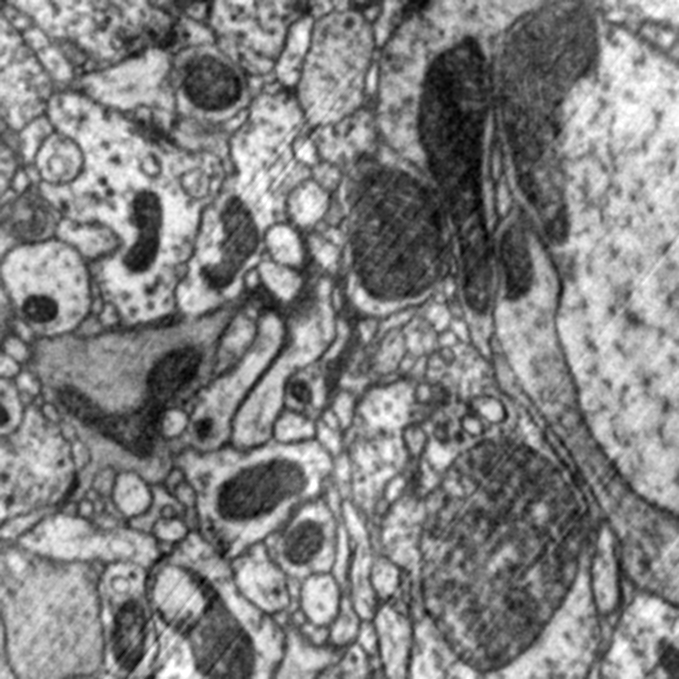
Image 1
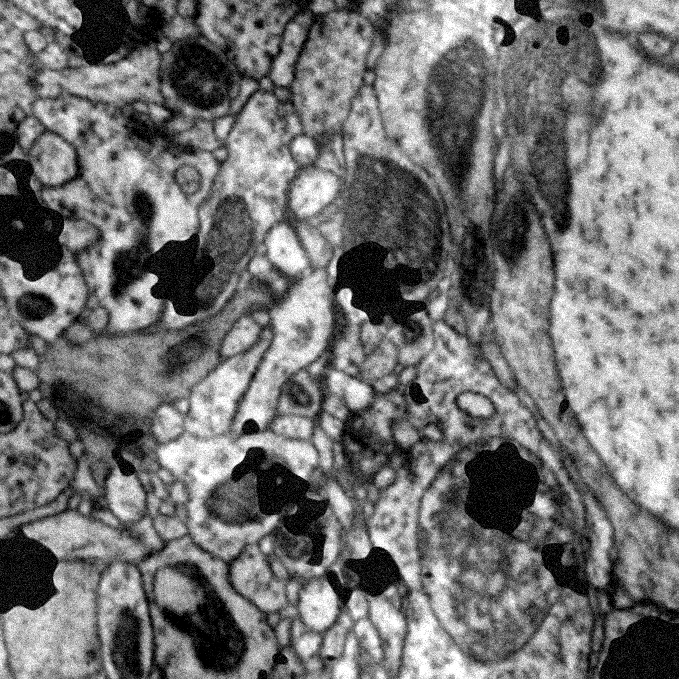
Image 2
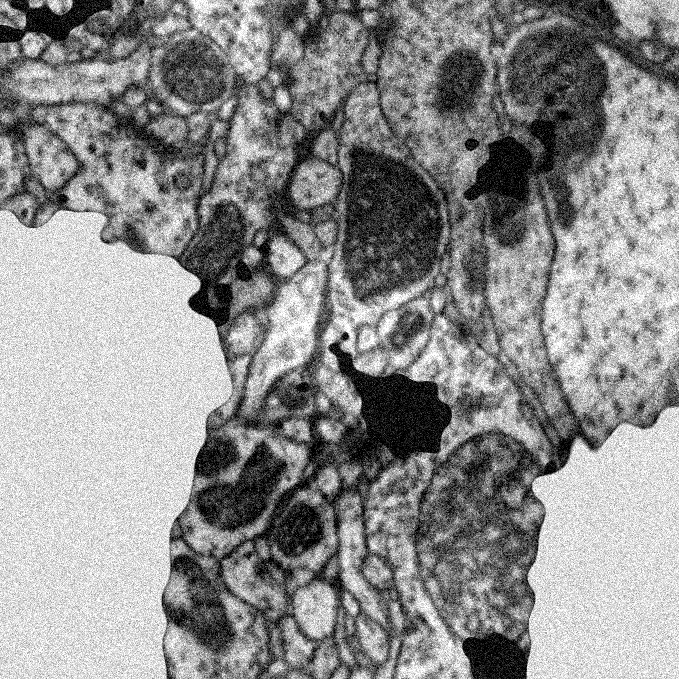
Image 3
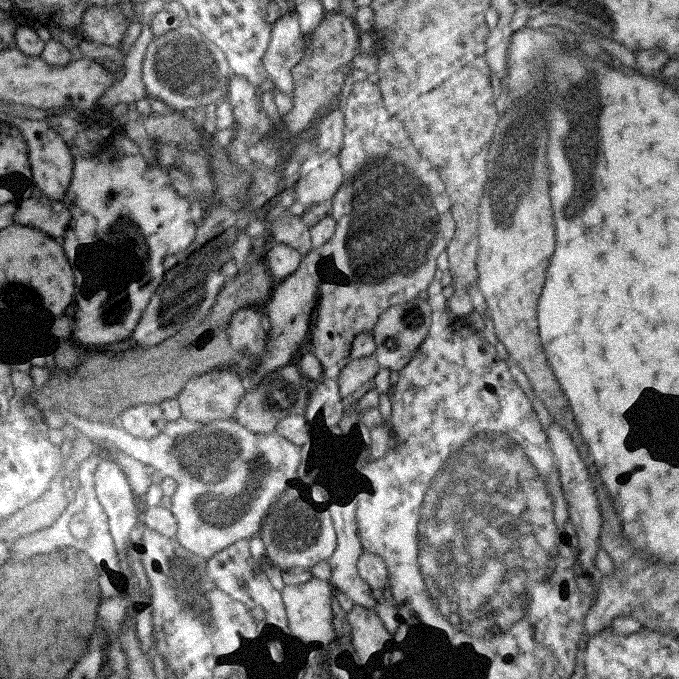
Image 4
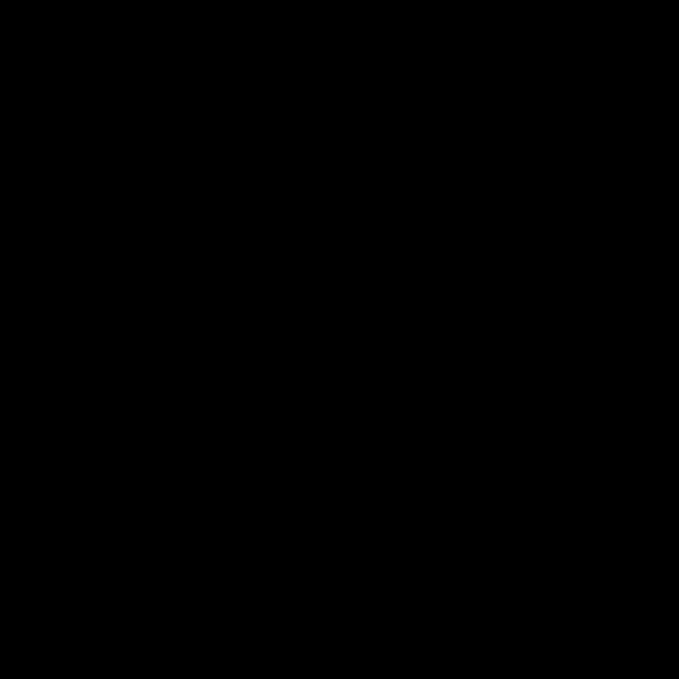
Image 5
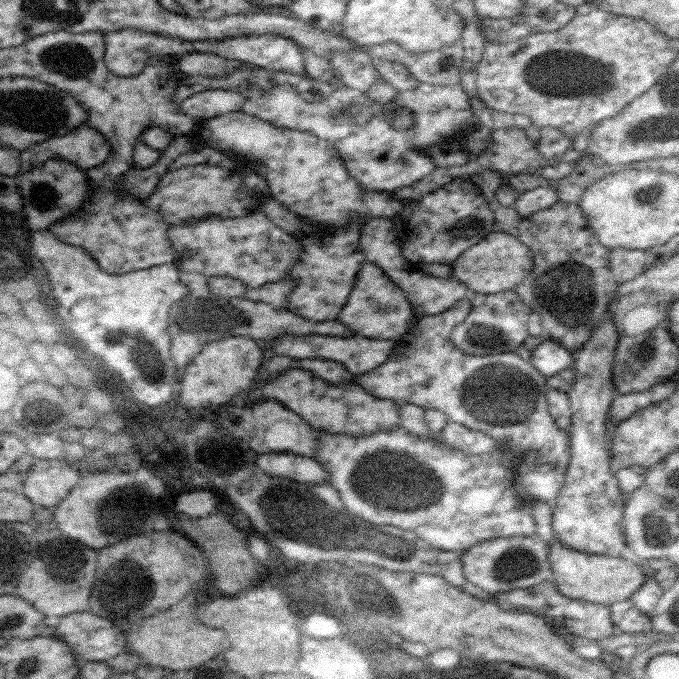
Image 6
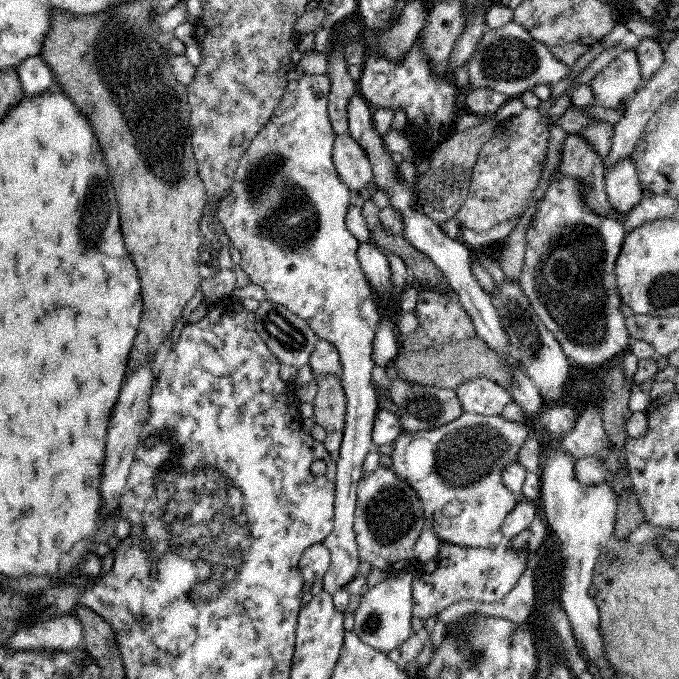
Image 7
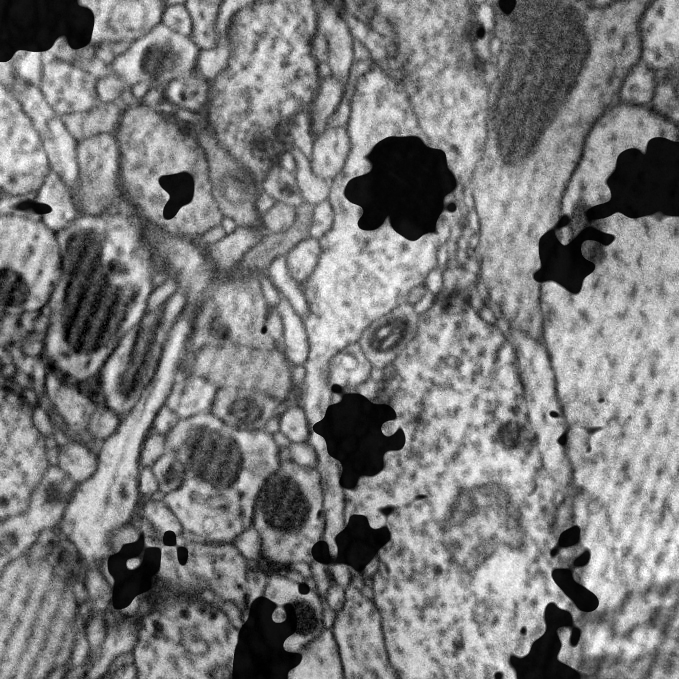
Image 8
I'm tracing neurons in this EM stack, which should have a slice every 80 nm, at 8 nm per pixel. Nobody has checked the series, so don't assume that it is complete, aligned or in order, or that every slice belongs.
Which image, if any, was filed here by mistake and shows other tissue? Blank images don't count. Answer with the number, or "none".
6

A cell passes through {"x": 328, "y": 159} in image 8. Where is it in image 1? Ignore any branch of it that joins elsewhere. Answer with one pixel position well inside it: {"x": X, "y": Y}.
{"x": 310, "y": 202}

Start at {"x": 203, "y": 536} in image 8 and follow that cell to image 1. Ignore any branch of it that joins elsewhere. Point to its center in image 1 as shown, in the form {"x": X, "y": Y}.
{"x": 243, "y": 498}

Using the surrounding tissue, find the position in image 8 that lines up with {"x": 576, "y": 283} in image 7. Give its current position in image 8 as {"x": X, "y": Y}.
{"x": 102, "y": 283}

